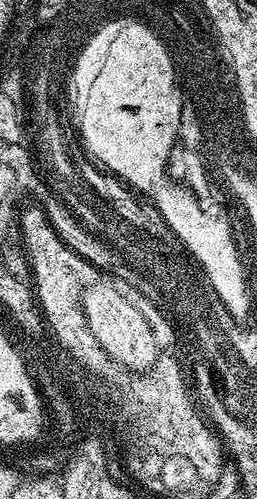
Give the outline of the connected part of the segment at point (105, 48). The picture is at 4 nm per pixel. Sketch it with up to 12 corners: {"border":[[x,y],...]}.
{"border":[[138,23],[76,68],[89,158],[159,211],[220,297],[238,293],[218,219],[167,175],[178,99]]}

